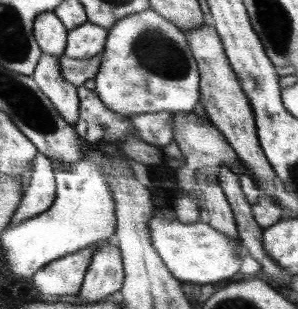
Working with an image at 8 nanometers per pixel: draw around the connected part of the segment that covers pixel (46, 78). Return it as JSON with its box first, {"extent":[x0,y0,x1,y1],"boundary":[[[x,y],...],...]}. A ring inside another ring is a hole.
{"extent":[33,54,80,126],"boundary":[[[43,54],[39,66],[35,69],[33,80],[40,91],[49,98],[58,114],[68,124],[74,126],[80,116],[79,96],[76,86],[67,82],[60,74],[58,56]]]}

